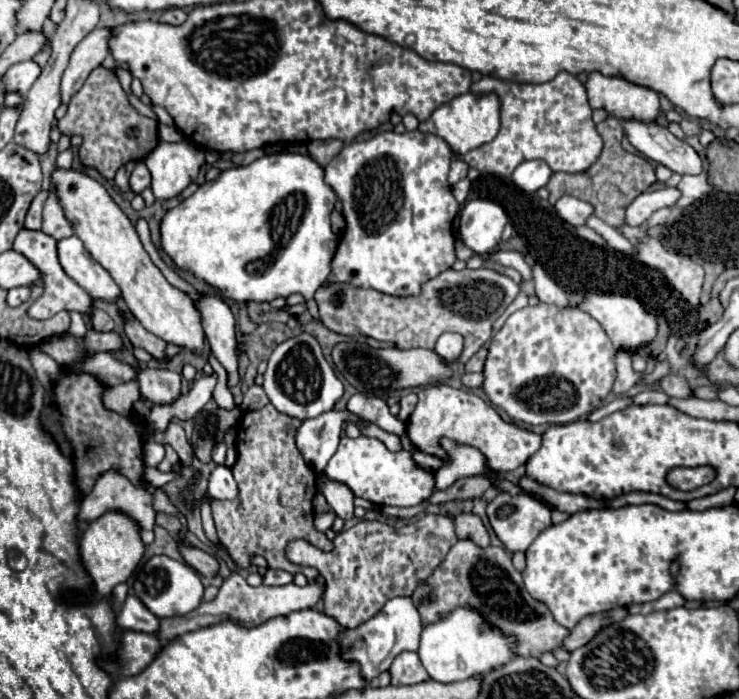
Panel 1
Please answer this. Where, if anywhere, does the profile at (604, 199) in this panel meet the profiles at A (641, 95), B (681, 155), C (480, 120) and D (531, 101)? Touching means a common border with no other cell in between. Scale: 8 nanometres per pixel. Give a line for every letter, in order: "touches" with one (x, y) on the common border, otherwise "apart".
A: touches (615, 117)
B: touches (644, 156)
C: apart
D: touches (593, 163)

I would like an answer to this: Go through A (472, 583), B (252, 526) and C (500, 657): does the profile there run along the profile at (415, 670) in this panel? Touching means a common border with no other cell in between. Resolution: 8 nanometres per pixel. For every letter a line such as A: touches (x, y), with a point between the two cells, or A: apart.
A: apart
B: apart
C: touches (423, 665)

